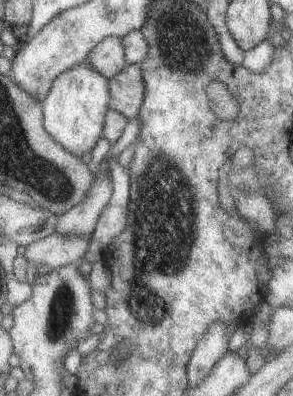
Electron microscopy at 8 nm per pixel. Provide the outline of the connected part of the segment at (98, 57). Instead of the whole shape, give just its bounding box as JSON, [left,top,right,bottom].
[85,36,125,80]

